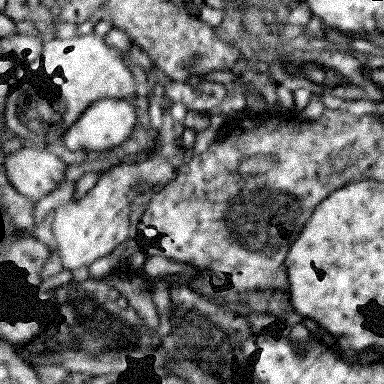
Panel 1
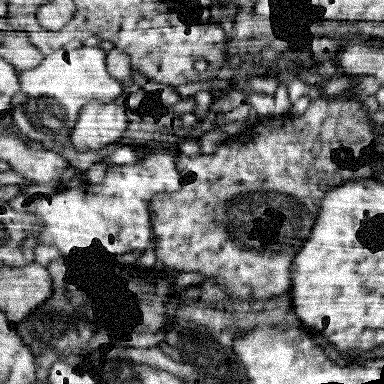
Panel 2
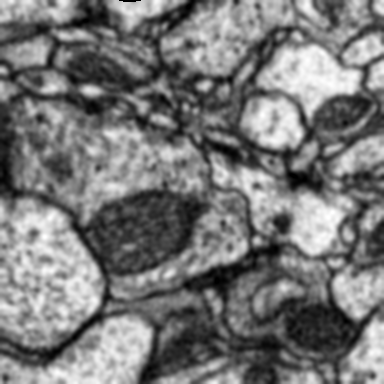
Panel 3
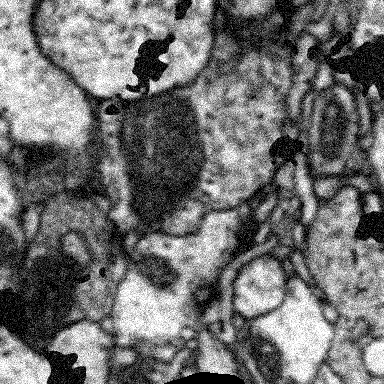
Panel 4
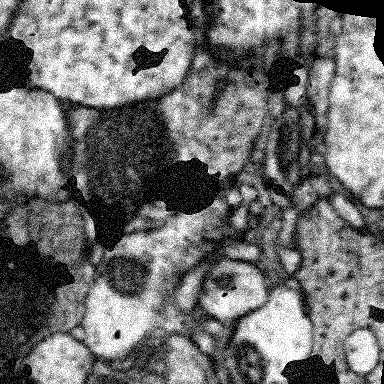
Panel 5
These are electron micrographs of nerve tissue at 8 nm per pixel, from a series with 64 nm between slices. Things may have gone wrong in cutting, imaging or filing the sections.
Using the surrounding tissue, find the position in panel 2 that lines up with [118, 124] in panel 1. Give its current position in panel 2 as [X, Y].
[111, 126]

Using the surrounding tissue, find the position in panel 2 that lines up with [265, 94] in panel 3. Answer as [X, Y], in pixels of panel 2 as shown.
[104, 98]

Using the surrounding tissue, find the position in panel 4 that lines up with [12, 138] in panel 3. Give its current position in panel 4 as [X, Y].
[250, 24]

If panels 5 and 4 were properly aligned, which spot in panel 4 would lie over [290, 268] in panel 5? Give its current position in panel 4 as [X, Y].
[307, 265]

